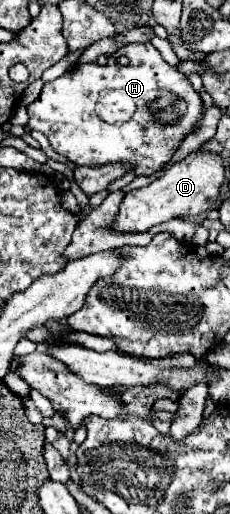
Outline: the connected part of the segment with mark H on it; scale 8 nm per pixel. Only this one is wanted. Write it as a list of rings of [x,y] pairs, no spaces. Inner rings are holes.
[[[148,41],[148,43],[130,43],[122,47],[108,59],[108,65],[96,65],[96,63],[86,63],[86,65],[74,65],[68,69],[62,77],[44,83],[40,97],[28,105],[28,127],[44,133],[52,145],[52,149],[76,165],[104,165],[104,163],[114,163],[114,161],[128,161],[136,167],[136,175],[152,175],[158,171],[170,157],[174,155],[174,149],[178,147],[178,141],[184,139],[194,123],[200,117],[202,111],[202,99],[190,85],[186,77],[182,77],[176,67],[170,67],[160,52]],[[118,56],[128,57],[128,65],[118,65],[115,60]],[[160,89],[174,93],[176,97],[182,97],[188,103],[186,115],[182,115],[176,123],[160,123],[154,119],[150,111],[150,103],[158,99]]]

